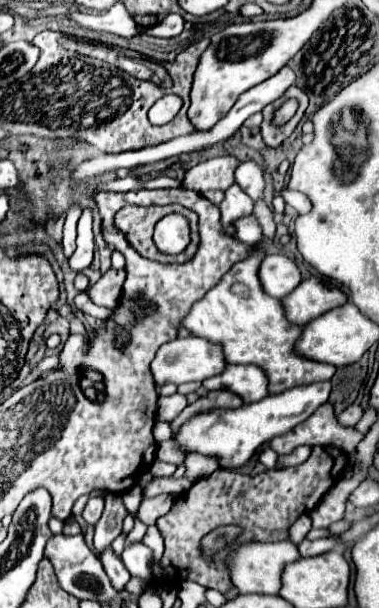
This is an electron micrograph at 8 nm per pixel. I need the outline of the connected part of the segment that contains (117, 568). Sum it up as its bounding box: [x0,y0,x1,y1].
[100,547,130,591]

